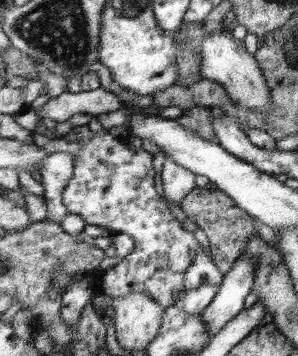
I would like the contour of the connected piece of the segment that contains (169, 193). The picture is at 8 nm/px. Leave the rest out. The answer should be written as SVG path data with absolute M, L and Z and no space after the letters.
M167 155L161 170L161 183L165 199L169 199L169 203L180 204L181 199L195 188L195 173Z

